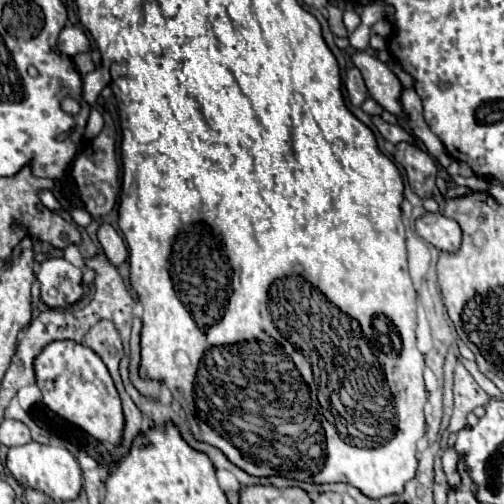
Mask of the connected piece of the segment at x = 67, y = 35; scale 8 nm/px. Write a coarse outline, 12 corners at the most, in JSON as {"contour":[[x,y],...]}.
{"contour":[[66,26],[58,36],[58,50],[70,58],[88,52],[86,34]]}

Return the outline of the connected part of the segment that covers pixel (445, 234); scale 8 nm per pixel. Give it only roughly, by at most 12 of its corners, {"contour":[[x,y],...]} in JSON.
{"contour":[[440,212],[416,220],[416,232],[438,250],[456,252],[462,228]]}

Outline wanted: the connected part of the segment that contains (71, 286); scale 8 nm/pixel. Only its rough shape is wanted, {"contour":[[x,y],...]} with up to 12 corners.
{"contour":[[46,258],[36,272],[42,302],[72,306],[84,294],[82,270]]}

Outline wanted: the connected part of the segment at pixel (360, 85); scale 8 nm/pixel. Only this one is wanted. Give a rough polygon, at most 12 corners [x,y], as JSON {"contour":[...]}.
{"contour":[[358,68],[346,72],[346,90],[354,106],[362,106],[368,92]]}

